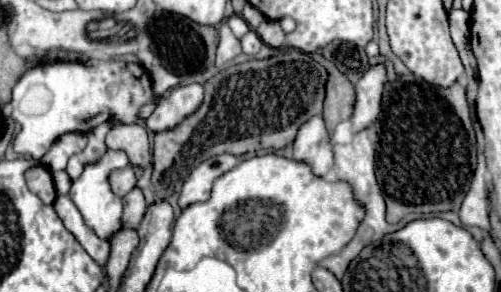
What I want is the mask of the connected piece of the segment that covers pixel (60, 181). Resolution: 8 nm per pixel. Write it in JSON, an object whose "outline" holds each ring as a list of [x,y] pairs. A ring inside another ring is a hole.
{"outline":[[[53,172],[53,182],[57,188],[57,194],[67,194],[71,188],[71,178],[65,172]]]}

